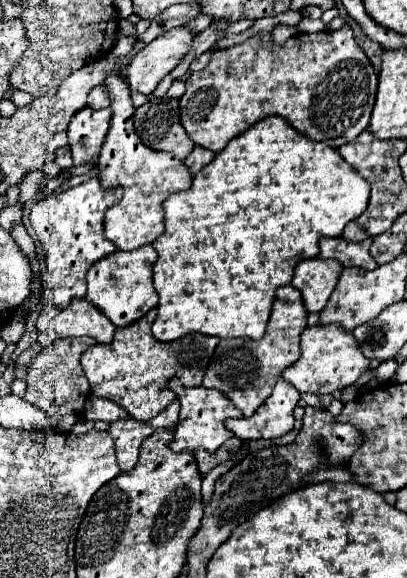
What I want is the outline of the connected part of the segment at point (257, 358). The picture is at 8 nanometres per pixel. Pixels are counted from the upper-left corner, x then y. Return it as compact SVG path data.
M284 285L276 291L274 309L268 321L266 335L258 341L252 339L220 339L212 363L204 375L204 387L218 389L234 401L234 405L244 413L244 417L252 417L256 409L272 395L276 381L282 371L300 359L300 333L306 327L308 311L304 307L302 295L292 285Z

